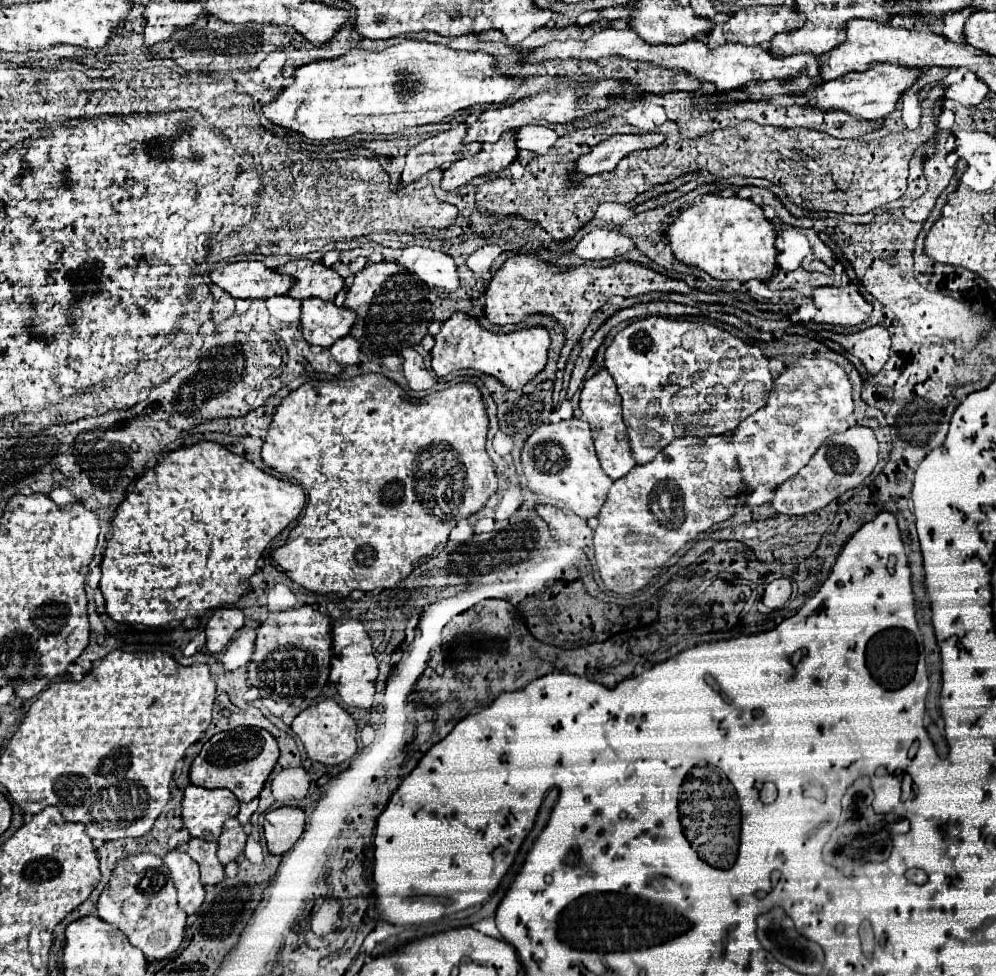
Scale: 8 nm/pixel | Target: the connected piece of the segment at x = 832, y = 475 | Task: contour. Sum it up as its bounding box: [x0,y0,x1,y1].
[772,424,878,516]

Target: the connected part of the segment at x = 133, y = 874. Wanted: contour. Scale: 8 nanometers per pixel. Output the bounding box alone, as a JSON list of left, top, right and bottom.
[98,854,186,960]

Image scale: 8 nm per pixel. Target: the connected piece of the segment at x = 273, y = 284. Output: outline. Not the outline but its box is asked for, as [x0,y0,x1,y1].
[210,262,294,298]

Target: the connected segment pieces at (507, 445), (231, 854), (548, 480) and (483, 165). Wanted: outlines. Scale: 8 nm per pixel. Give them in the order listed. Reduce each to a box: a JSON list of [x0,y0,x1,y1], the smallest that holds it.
[[492,432,512,456],[218,818,246,864],[522,418,614,520],[440,134,518,192]]

